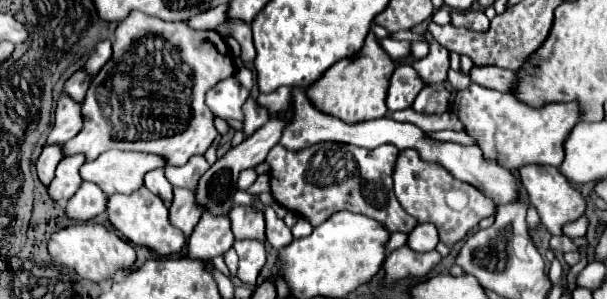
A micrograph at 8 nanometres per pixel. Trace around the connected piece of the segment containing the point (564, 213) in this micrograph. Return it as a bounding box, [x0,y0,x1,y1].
[519,165,585,235]

